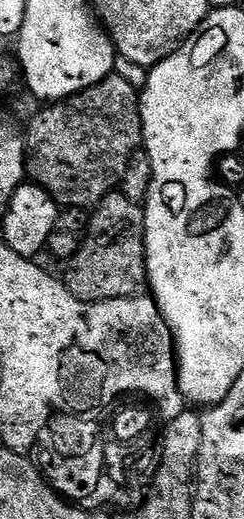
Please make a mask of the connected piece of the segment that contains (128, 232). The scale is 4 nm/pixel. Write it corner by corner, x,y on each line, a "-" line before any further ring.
119,191
107,194
92,210
89,230
85,232
76,255
68,258
67,265
69,270
63,276
63,284
80,301
106,301
112,297
134,296
138,292
137,285
144,286
147,281
144,208

